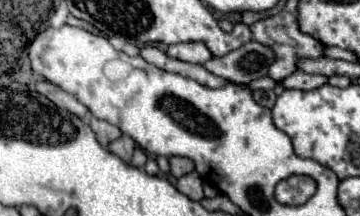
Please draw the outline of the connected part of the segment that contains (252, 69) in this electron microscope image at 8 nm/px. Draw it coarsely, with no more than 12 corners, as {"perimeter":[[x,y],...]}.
{"perimeter":[[248,41],[204,67],[236,85],[266,77],[276,53]]}

